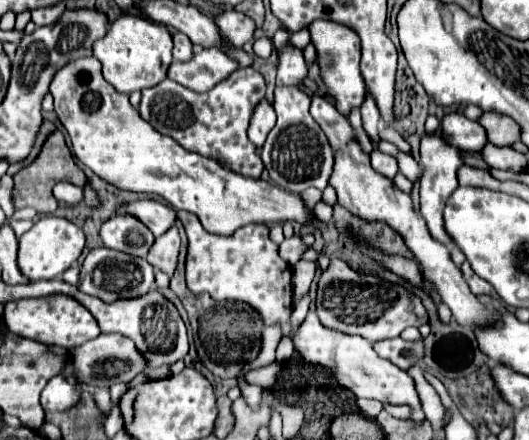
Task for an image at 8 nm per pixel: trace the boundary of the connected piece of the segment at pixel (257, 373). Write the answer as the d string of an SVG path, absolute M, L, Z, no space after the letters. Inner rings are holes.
M274 361L274 363L270 363L270 365L264 365L264 367L258 367L258 369L250 369L250 371L244 375L244 379L246 379L246 383L250 383L250 385L274 387L282 369L284 369L284 365L282 365L280 361Z

